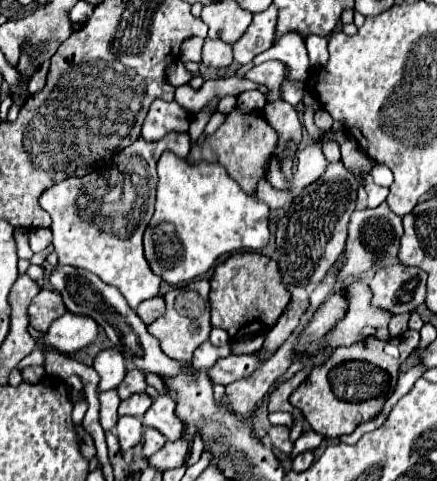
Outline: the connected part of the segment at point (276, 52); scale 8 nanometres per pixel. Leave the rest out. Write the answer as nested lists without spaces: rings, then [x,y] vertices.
[[[300,34],[280,36],[272,48],[268,48],[264,54],[254,58],[254,64],[266,62],[266,60],[284,62],[290,68],[290,82],[296,84],[298,88],[306,86],[306,80],[310,76],[310,62],[308,62],[304,38],[300,38]]]

